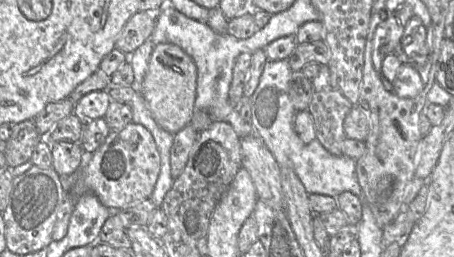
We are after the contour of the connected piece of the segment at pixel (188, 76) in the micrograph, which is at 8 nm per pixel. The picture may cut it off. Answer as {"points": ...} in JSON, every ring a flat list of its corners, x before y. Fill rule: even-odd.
{"points":[[171,43,154,46,146,76,142,84,136,87,160,128,175,135,190,124,195,110,197,67,179,46]]}

